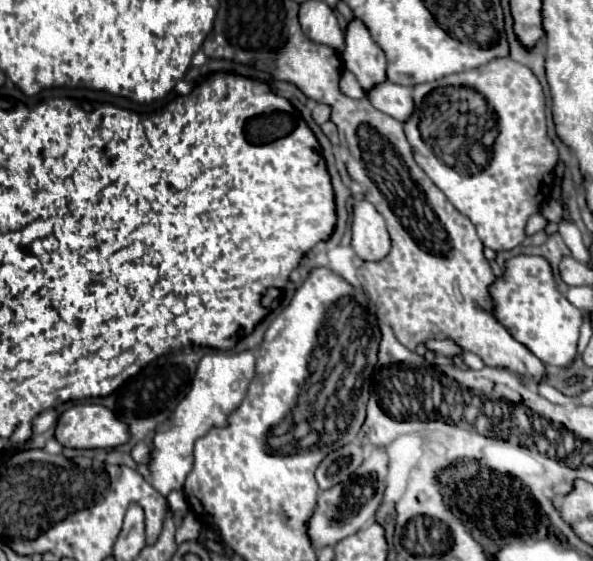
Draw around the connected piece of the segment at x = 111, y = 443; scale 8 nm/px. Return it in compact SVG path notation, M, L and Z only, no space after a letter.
M75 404L57 418L55 440L65 448L115 448L129 440L129 428L105 406Z

